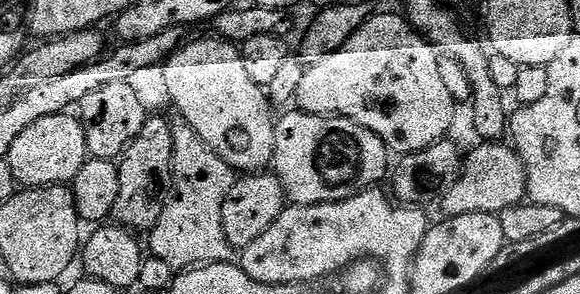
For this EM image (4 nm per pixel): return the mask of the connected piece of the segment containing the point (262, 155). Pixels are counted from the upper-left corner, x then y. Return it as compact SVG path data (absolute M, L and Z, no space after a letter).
M210 37L211 39L197 39L194 43L186 42L177 48L173 55L170 55L163 64L165 70L165 87L169 90L169 95L173 98L173 103L177 106L177 115L186 119L191 125L191 129L195 129L195 133L199 133L199 137L207 146L215 153L219 153L219 157L223 157L223 161L227 161L229 166L237 173L261 173L266 170L273 162L273 150L275 149L275 133L277 132L277 124L275 122L275 108L269 101L266 88L255 85L255 81L251 81L251 76L247 74L247 69L241 60L241 52L232 42L226 42L222 38Z

